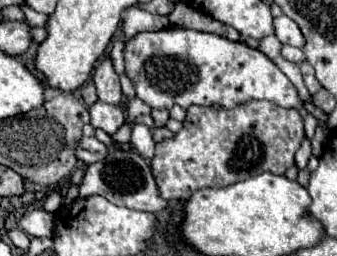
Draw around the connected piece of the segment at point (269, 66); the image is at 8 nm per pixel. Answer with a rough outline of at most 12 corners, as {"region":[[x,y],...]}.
{"region":[[182,27],[126,41],[152,109],[302,107],[264,53]]}

